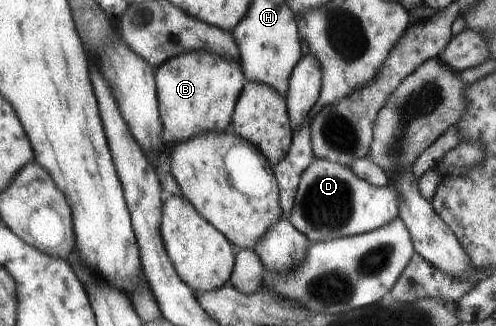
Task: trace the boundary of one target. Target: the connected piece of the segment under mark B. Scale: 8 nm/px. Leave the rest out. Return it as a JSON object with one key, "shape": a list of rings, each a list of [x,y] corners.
{"shape":[[[206,50],[184,52],[159,65],[155,81],[163,129],[167,129],[175,141],[189,139],[203,129],[229,130],[237,97],[245,85],[243,69],[237,61]]]}

